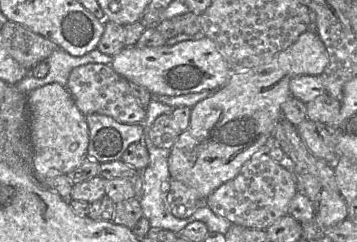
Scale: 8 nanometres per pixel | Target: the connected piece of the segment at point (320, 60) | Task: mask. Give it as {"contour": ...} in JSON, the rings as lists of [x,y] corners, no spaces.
{"contour":[[[314,26],[263,65],[242,72],[232,72],[224,86],[191,107],[188,128],[179,134],[170,148],[168,166],[172,179],[196,189],[205,199],[219,186],[233,179],[244,163],[263,152],[267,140],[273,136],[276,121],[282,115],[283,105],[291,97],[290,80],[299,75],[320,76],[328,64],[326,47],[312,27]]]}

